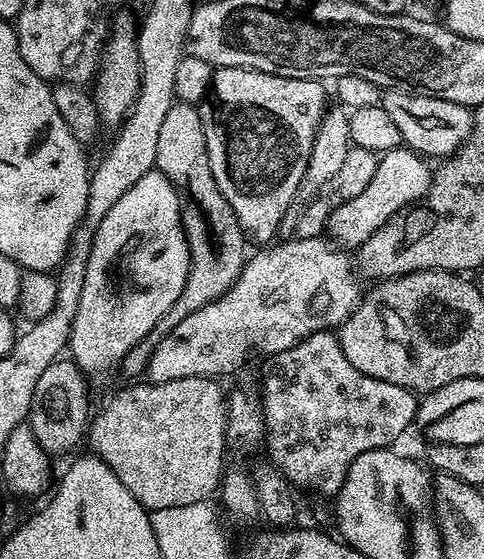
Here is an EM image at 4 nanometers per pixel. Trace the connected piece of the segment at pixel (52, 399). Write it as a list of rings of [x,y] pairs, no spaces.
[[[59,358],[44,370],[33,393],[28,424],[41,447],[52,456],[72,449],[87,433],[92,409],[88,398],[88,378],[70,358]]]

